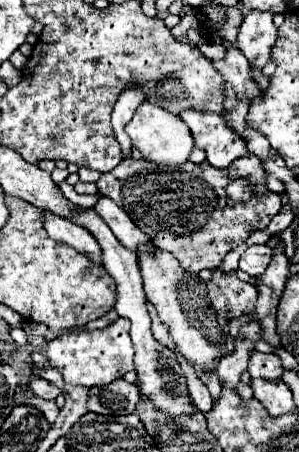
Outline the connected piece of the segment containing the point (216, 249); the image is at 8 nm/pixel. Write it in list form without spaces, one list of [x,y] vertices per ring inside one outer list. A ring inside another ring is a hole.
[[[249,154],[247,158],[239,158],[239,162],[233,162],[227,170],[215,170],[207,162],[203,162],[203,164],[185,162],[183,166],[173,168],[173,166],[155,166],[147,160],[127,158],[119,166],[115,166],[111,172],[105,172],[97,180],[97,188],[99,188],[101,196],[111,198],[119,208],[123,208],[129,214],[129,218],[151,238],[151,242],[159,250],[171,252],[179,260],[179,264],[183,266],[185,272],[199,274],[201,270],[219,268],[227,252],[241,246],[251,236],[253,230],[267,228],[267,224],[271,222],[271,216],[275,216],[281,210],[281,196],[267,190],[265,178],[267,178],[267,172],[263,168],[263,162],[253,154]],[[235,174],[251,174],[251,178],[255,178],[255,186],[259,186],[259,194],[251,202],[255,202],[253,208],[259,208],[259,210],[243,208],[243,204],[235,204],[235,206],[227,204],[227,200],[223,198],[225,182],[221,182],[221,180],[225,176],[235,178]]]

